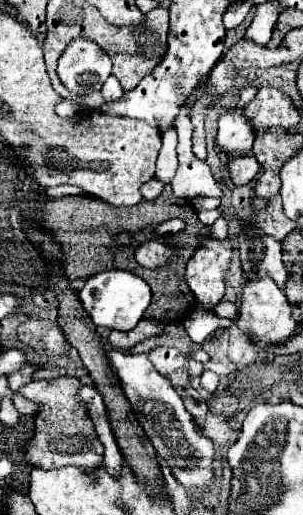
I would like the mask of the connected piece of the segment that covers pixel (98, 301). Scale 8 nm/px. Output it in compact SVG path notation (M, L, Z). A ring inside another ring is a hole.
M105 270L85 280L85 286L79 292L83 308L91 316L95 326L103 326L109 330L131 330L143 318L151 302L151 290L147 282L133 272L127 270Z

